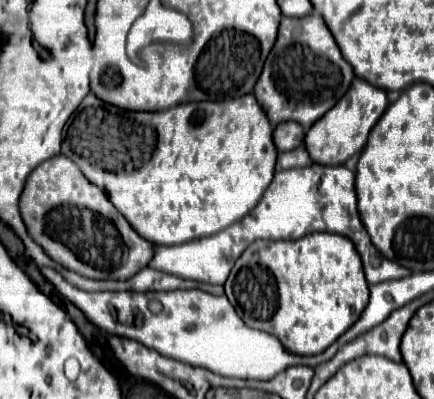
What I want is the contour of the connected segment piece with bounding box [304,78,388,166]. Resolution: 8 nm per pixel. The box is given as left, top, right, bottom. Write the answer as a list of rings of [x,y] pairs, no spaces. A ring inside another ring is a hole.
[[[354,78],[346,94],[346,104],[336,104],[332,110],[328,110],[328,114],[324,114],[324,118],[320,118],[320,122],[316,122],[316,126],[312,126],[306,132],[304,144],[310,152],[310,158],[318,164],[328,166],[344,164],[350,156],[362,152],[370,130],[374,128],[374,124],[378,122],[378,118],[384,114],[386,108],[388,108],[388,94],[384,90],[372,86],[362,78]]]

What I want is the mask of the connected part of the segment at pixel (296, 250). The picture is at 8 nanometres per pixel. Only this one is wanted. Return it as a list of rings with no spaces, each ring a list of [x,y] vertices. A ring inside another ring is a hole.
[[[308,234],[300,240],[256,240],[236,260],[226,284],[226,296],[240,318],[256,330],[270,332],[292,354],[314,356],[324,352],[340,334],[344,334],[368,304],[368,282],[360,266],[360,254],[348,238],[340,234]]]

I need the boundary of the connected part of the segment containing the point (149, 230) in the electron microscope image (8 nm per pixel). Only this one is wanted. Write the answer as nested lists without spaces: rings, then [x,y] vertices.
[[[90,92],[82,100],[82,104],[78,106],[78,110],[74,112],[74,116],[68,124],[62,154],[68,156],[72,162],[76,162],[78,168],[82,170],[82,174],[92,184],[100,186],[108,194],[110,202],[118,208],[120,214],[124,214],[124,218],[132,224],[134,230],[138,230],[138,234],[142,238],[146,238],[158,246],[172,246],[172,244],[182,244],[182,242],[190,242],[196,238],[212,236],[212,234],[228,228],[230,224],[238,222],[240,218],[244,218],[256,206],[256,202],[260,202],[260,198],[264,196],[264,190],[270,186],[270,182],[274,178],[274,166],[276,166],[276,156],[278,156],[272,134],[274,134],[274,126],[268,122],[268,116],[264,114],[262,106],[256,102],[254,94],[244,94],[240,98],[232,98],[226,102],[188,102],[188,104],[178,104],[178,106],[172,106],[172,108],[160,110],[160,112],[130,112],[130,110],[122,110],[118,106],[106,104]]]

